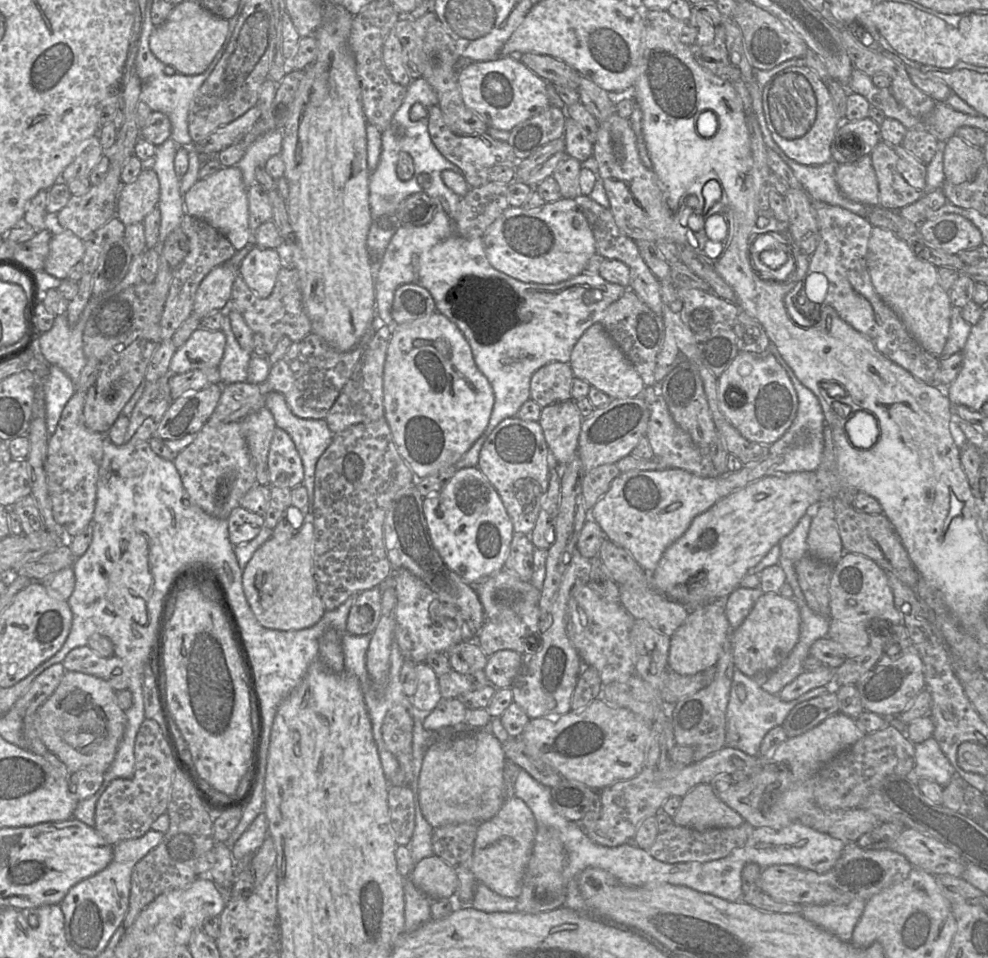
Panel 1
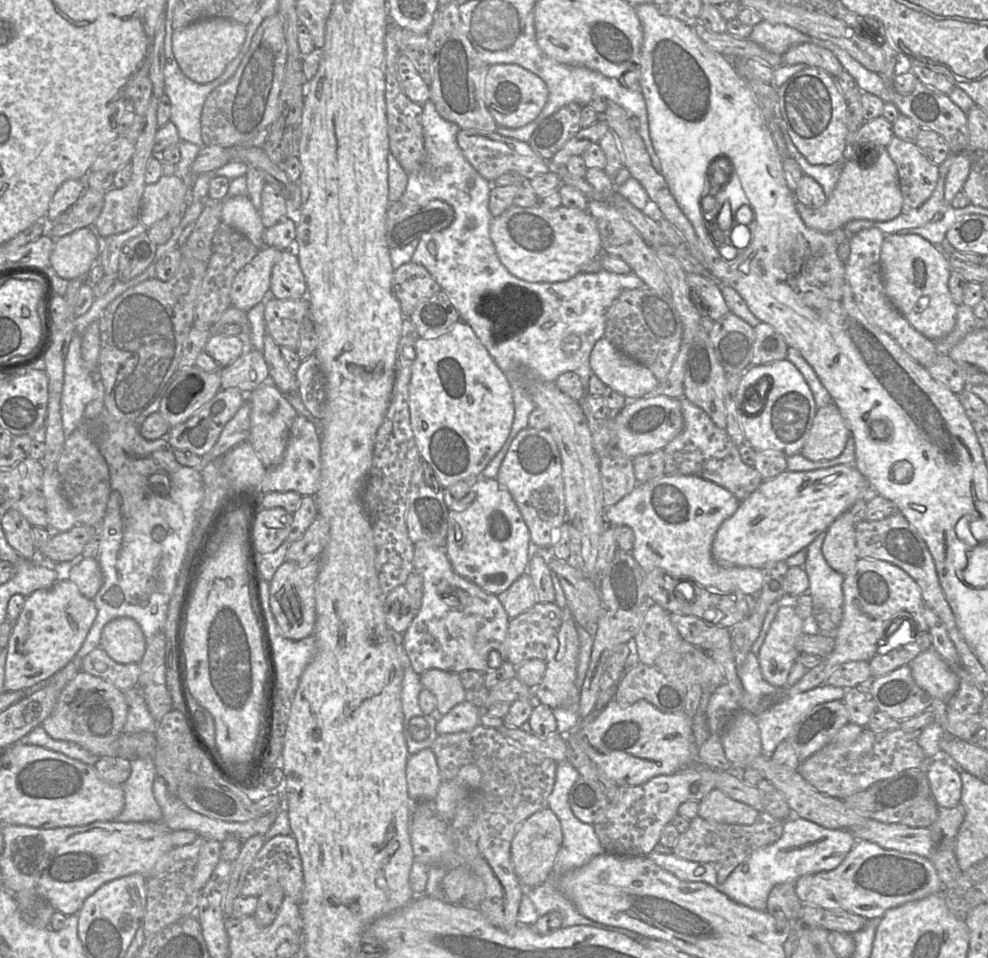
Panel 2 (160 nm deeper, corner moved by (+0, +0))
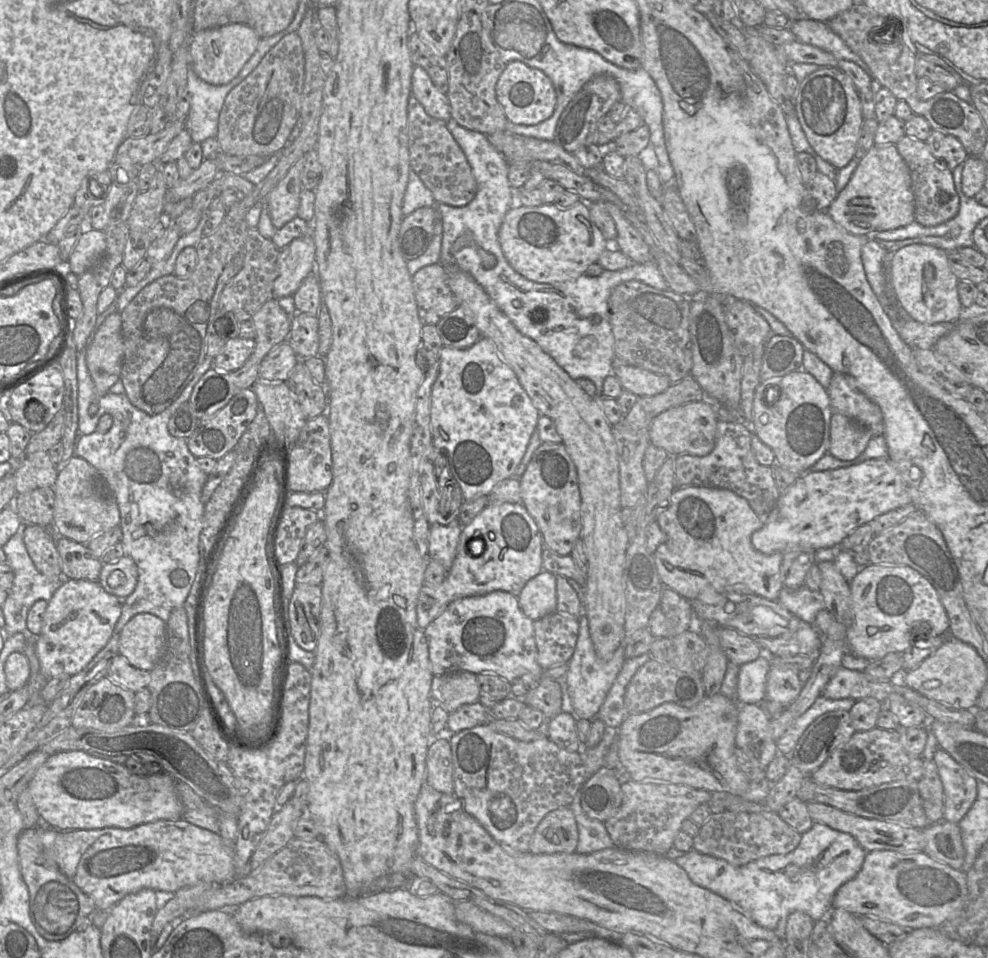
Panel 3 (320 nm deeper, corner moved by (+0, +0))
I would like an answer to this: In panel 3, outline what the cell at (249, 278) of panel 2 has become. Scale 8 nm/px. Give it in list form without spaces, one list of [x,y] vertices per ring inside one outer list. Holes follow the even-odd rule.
[[[311,234],[292,240],[280,249],[274,298],[292,296],[310,274],[315,274],[315,242]]]

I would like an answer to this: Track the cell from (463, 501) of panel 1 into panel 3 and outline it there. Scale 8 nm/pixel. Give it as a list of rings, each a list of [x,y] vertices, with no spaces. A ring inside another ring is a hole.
[[[521,503],[487,505],[462,528],[456,556],[446,578],[436,586],[423,585],[416,607],[418,625],[425,629],[450,603],[460,598],[494,591],[508,592],[517,597],[525,584],[543,571],[542,551],[540,530]],[[474,539],[481,539],[484,543],[484,550],[479,556],[468,552],[468,544]]]

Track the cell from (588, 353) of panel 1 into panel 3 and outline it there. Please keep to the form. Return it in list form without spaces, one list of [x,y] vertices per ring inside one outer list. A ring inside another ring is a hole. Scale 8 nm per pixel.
[[[616,357],[612,374],[618,378],[623,390],[630,391],[638,397],[654,396],[672,385],[666,376],[620,362]]]

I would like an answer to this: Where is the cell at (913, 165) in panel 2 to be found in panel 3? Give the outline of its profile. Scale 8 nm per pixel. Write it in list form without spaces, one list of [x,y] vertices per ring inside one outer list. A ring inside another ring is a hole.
[[[904,135],[895,145],[910,171],[915,221],[924,226],[937,226],[953,219],[960,206],[953,171],[943,161],[932,155],[925,141]]]

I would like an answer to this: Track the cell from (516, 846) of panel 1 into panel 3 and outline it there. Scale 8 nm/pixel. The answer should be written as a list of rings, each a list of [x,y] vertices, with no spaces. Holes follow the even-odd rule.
[[[570,807],[548,813],[538,824],[530,840],[532,854],[574,853],[578,844],[578,828]]]

